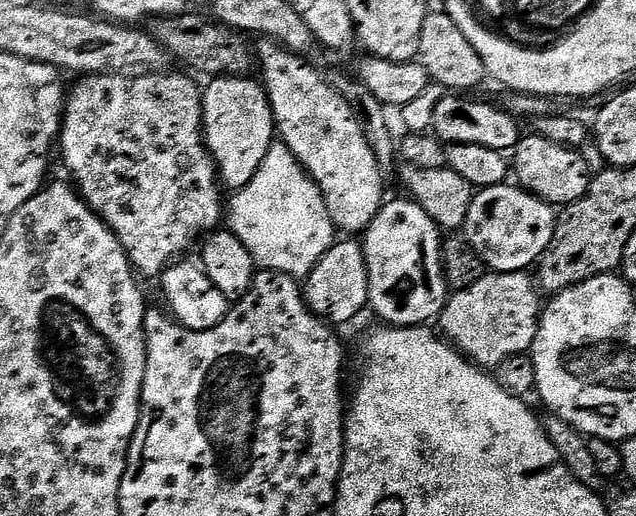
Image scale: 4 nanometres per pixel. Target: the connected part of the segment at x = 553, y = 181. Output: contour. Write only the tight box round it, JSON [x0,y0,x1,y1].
[512,136,592,207]

